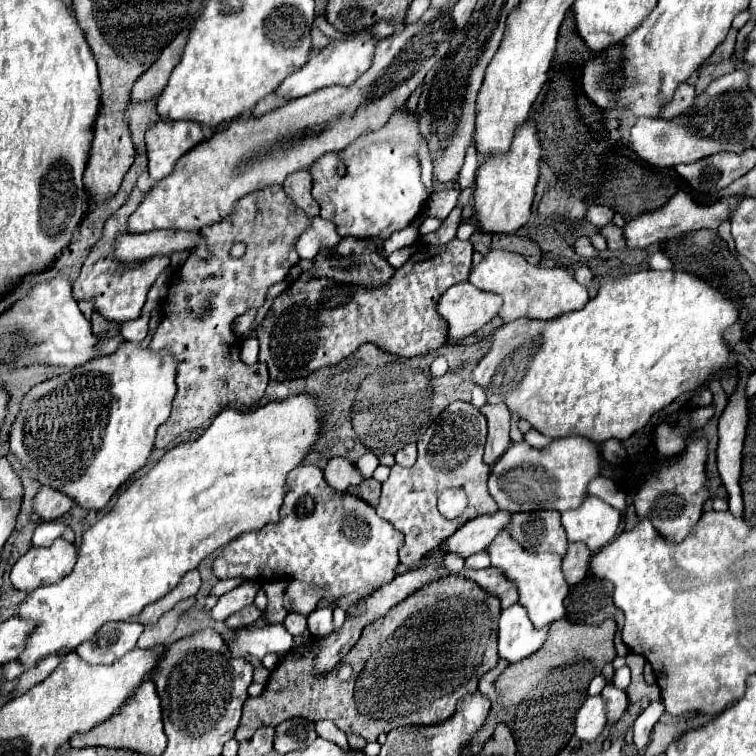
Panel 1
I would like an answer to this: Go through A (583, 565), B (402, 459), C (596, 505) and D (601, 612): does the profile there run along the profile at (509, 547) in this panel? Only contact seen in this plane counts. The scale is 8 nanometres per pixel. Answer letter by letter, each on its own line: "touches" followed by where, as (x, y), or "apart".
A: touches (564, 574)
B: apart
C: apart
D: touches (563, 602)

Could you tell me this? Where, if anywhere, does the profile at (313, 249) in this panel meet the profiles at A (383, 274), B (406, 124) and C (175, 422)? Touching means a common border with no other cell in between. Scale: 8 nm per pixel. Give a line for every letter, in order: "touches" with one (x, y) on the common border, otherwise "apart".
A: touches (328, 249)
B: touches (334, 225)
C: touches (298, 237)

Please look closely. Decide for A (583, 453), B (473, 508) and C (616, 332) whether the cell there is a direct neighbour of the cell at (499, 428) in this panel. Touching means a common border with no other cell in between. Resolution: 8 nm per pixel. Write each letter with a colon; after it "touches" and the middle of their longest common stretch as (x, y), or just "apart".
A: touches (501, 455)
B: touches (486, 439)
C: touches (500, 402)

